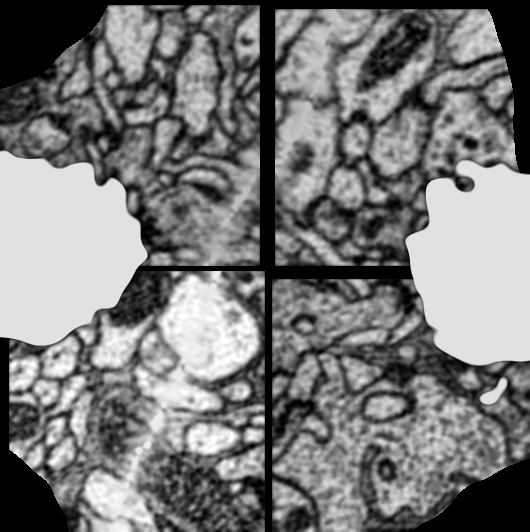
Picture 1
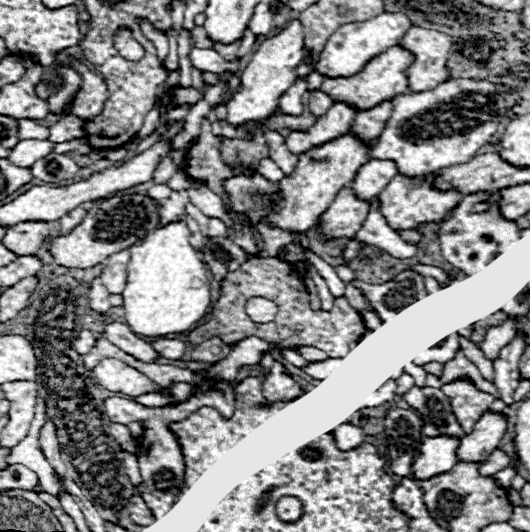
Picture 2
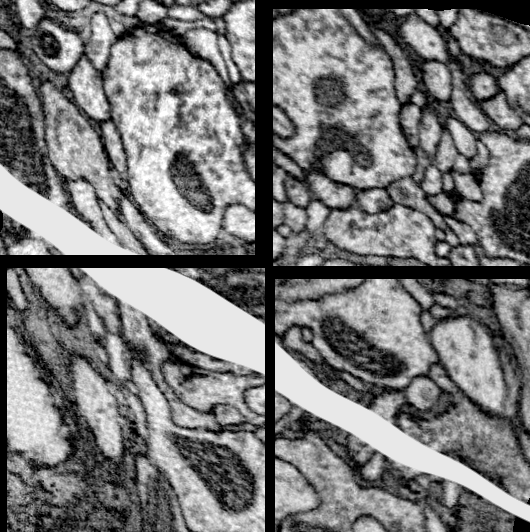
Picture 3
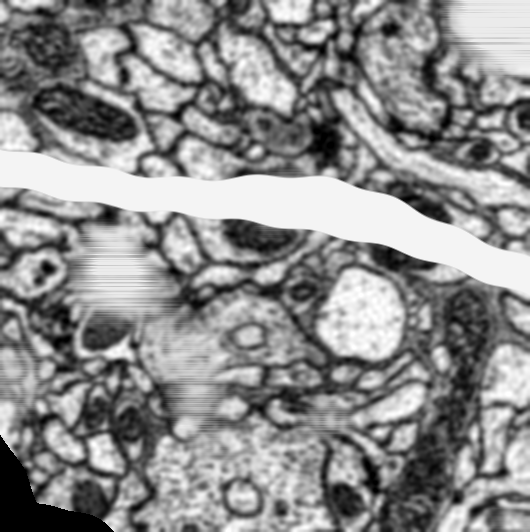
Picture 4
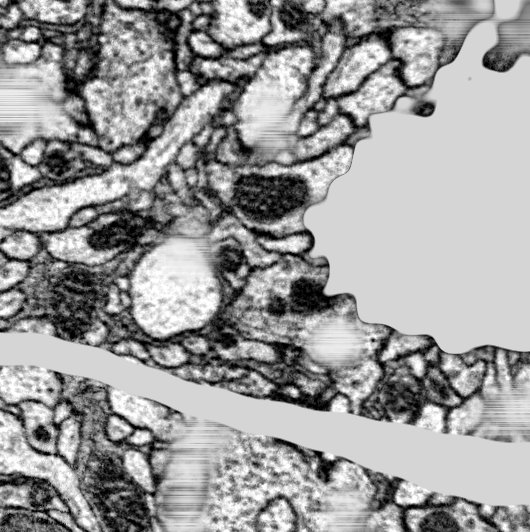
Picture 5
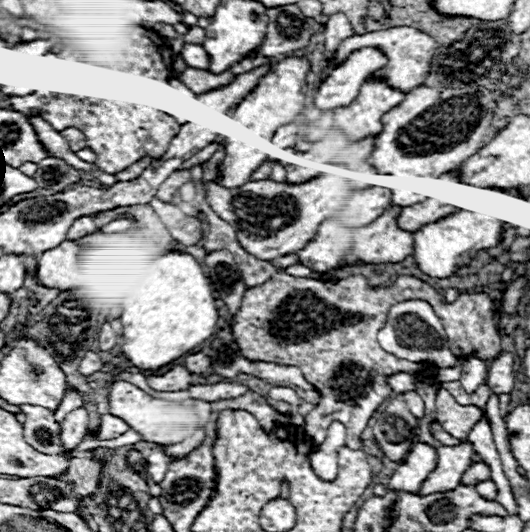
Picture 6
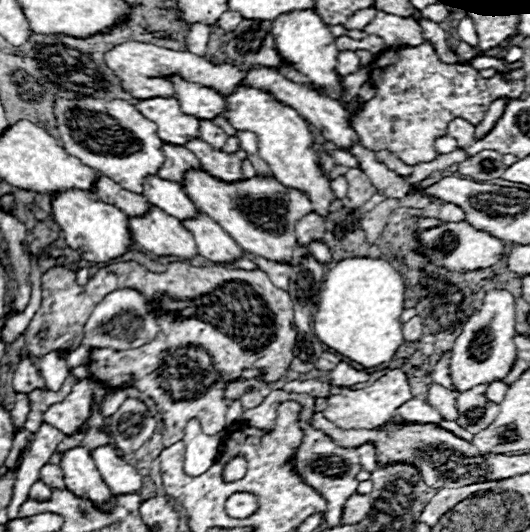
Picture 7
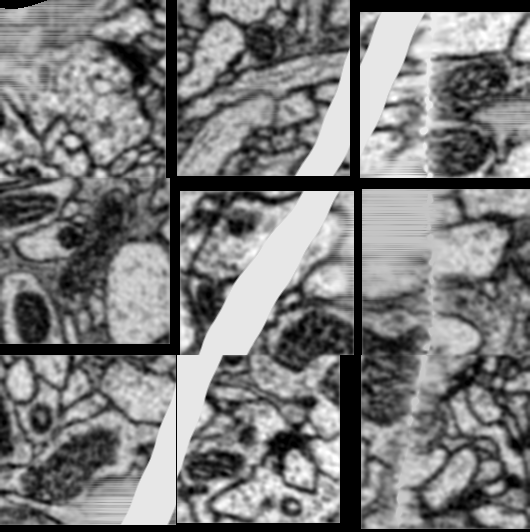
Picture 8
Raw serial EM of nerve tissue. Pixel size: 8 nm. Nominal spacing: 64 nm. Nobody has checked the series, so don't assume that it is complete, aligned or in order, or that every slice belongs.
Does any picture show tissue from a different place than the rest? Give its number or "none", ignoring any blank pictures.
3

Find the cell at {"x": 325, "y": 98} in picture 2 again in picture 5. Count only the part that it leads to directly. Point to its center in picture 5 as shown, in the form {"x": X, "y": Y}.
{"x": 331, "y": 110}

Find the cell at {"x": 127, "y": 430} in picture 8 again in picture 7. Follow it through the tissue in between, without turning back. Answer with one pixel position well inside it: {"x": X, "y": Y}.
{"x": 446, "y": 461}

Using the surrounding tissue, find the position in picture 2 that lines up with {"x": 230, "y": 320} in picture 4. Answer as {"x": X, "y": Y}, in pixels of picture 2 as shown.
{"x": 279, "y": 291}

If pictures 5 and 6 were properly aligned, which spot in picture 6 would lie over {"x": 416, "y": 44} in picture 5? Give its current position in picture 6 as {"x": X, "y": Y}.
{"x": 416, "y": 47}

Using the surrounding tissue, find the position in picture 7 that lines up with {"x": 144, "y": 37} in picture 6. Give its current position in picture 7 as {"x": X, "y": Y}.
{"x": 396, "y": 53}

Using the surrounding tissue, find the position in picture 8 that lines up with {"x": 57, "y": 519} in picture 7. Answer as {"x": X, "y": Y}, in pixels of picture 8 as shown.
{"x": 483, "y": 511}

